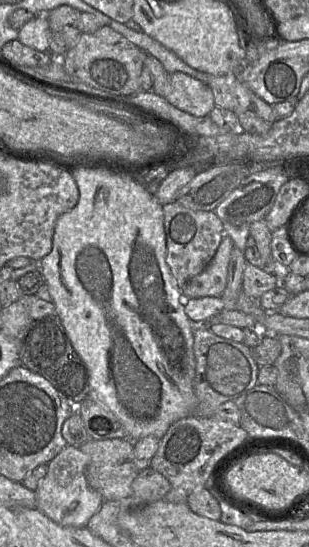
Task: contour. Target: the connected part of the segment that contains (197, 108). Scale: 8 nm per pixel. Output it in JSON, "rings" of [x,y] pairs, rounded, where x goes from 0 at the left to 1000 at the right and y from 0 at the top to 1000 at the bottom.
{"rings":[[[592,132],[550,135],[550,170],[534,181],[576,199],[634,214],[676,210],[696,194],[683,161]]]}

